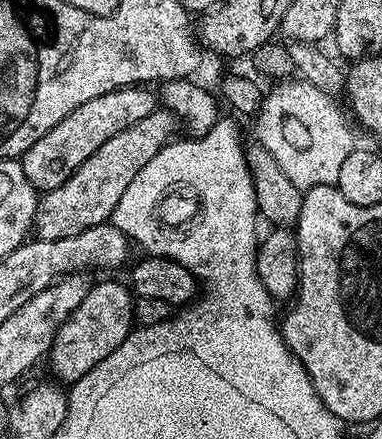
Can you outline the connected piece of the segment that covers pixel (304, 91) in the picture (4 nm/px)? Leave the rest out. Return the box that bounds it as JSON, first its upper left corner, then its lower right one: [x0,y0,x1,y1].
[254,79,354,191]

